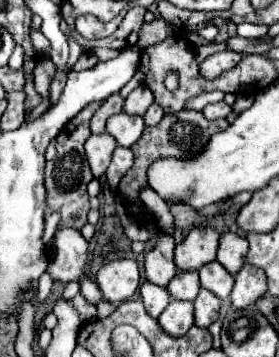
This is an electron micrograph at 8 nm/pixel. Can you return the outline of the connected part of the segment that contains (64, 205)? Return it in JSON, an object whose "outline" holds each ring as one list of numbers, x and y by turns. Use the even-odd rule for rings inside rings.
{"outline":[[94,102,88,108,84,108,78,116,74,116,74,120,70,124,66,124,62,134,58,134,58,138,56,138,56,150,58,150,56,158,46,162,46,192,48,192,48,200,46,202,48,202,48,206,52,210,58,210,62,214,62,222,60,224,68,222,72,228,78,228,78,230,86,224,86,218,78,218,76,212,86,212,88,214,88,210,90,210,86,184,94,176,92,176,88,160,84,156,84,142,92,134,90,132,90,118,92,118,92,114,98,108,100,108,100,102]]}

